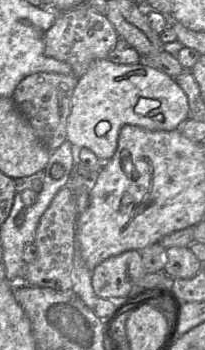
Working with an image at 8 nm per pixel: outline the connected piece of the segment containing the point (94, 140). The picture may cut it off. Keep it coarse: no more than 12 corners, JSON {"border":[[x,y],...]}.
{"border":[[92,62],[66,141],[102,162],[124,125],[180,129],[187,95],[142,62]]}

